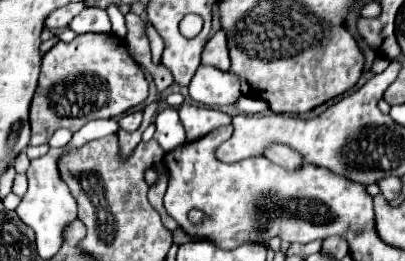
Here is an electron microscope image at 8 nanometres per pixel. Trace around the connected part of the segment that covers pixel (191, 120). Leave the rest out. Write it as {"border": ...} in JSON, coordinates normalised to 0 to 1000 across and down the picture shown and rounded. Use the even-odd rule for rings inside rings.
{"border":[[[452,398],[442,406],[442,452],[457,483],[462,506],[462,536],[486,536],[501,513],[531,498],[536,483],[556,483],[570,475],[570,444],[526,414],[506,414],[506,406],[472,406],[472,398]]]}

